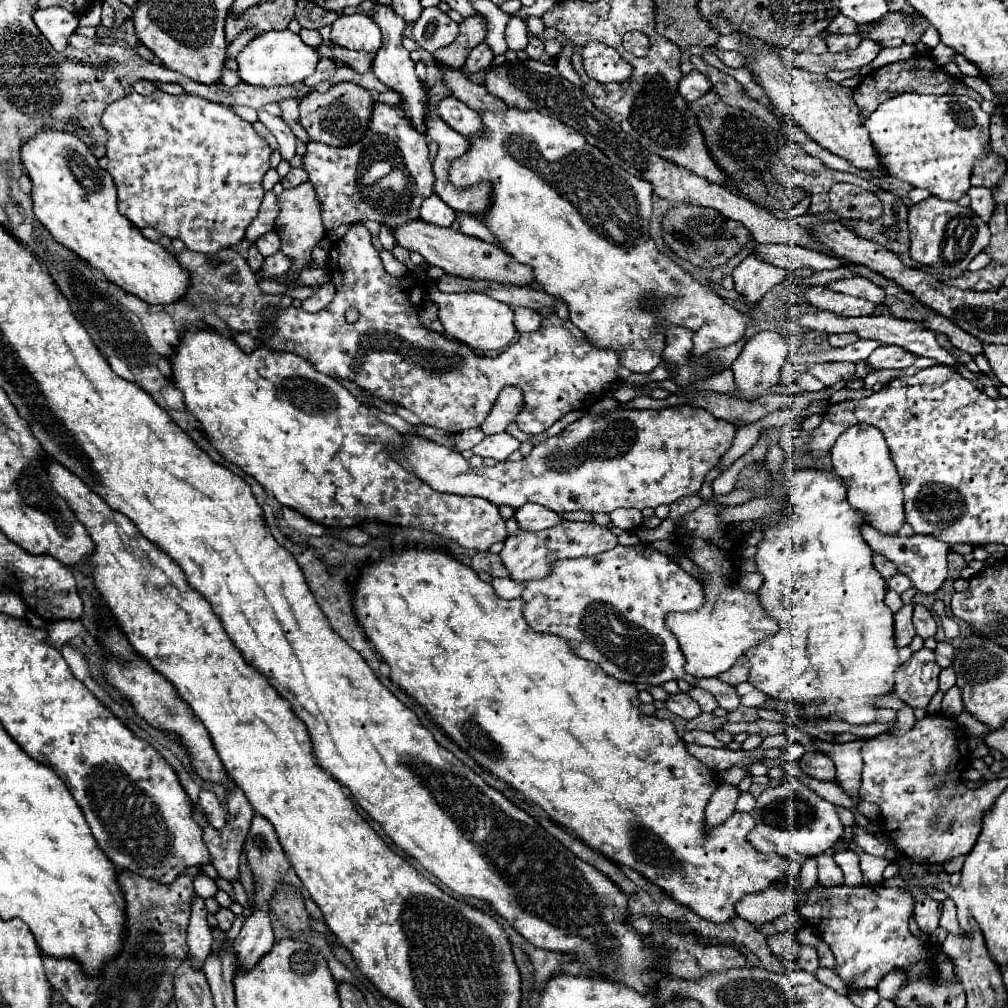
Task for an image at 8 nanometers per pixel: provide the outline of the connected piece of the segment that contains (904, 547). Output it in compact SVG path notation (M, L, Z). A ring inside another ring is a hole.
M862 524L860 532L862 532L864 540L868 542L868 546L872 550L884 554L888 560L892 560L896 564L896 568L900 572L904 572L912 580L912 586L916 590L920 590L922 594L934 594L946 582L946 578L948 578L948 574L946 574L948 544L942 544L934 536L918 536L918 534L910 536L910 538L904 538L904 536L884 536L884 534L880 534L876 528L872 528L868 524Z

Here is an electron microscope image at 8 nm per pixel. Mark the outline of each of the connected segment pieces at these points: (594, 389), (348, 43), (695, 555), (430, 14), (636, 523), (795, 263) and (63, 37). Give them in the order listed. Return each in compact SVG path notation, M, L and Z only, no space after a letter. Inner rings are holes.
M364 224L350 226L346 236L334 242L334 246L330 248L330 276L332 276L332 284L336 286L334 300L326 308L314 314L308 314L296 306L288 306L284 310L266 308L262 312L264 318L260 328L272 324L274 336L270 334L270 338L262 340L262 344L276 352L296 352L296 356L302 356L318 372L332 378L352 380L358 388L370 392L378 400L404 406L410 412L414 412L422 420L422 424L446 430L450 434L458 434L468 428L478 428L488 416L490 408L494 406L494 400L498 398L504 386L522 388L524 404L516 420L518 428L526 434L542 434L570 410L578 410L586 402L590 402L592 406L594 404L592 398L598 398L604 386L612 384L618 378L616 376L616 368L620 366L618 354L614 350L600 350L588 344L586 336L570 320L562 320L556 314L544 316L538 332L520 334L518 342L512 344L508 350L504 350L500 356L496 358L476 356L466 344L452 342L442 334L426 330L418 322L418 306L424 300L422 280L418 280L410 272L402 278L394 278L384 270L380 256L370 256L370 254L378 254L378 250L372 244L372 236L368 228ZM350 306L354 306L360 312L360 318L354 324L346 322L344 318L344 312Z
M342 14L332 24L330 40L342 48L376 52L382 44L382 34L380 34L378 24L370 16L364 16L364 14L346 16L346 14Z
M700 506L690 514L684 514L682 518L676 520L674 526L674 544L678 544L680 548L684 548L688 552L688 558L700 568L702 576L698 578L698 582L704 588L704 606L698 612L672 612L666 616L666 626L670 626L670 632L674 634L674 638L680 644L680 650L686 658L684 670L696 678L712 678L718 676L720 672L724 672L726 668L732 668L736 658L744 654L744 650L752 648L754 644L758 644L758 640L762 636L770 636L774 632L778 632L778 624L774 618L766 616L758 592L746 592L740 586L740 562L742 562L742 544L744 544L744 534L738 532L736 528L732 528L732 524L724 524L720 520L720 508L718 506Z
M424 8L422 16L412 26L412 36L418 48L432 54L438 48L452 44L452 40L458 36L458 24L438 8Z
M618 508L614 512L614 522L612 524L616 524L616 528L630 530L630 528L640 528L642 520L644 520L644 516L642 516L640 510L622 510L622 508Z
M756 244L752 250L754 256L760 260L794 272L796 268L810 268L810 270L834 270L838 268L838 260L832 256L824 256L816 250L806 250L802 246L788 246L788 244Z
M58 6L46 8L46 10L36 8L32 14L32 20L58 52L62 52L68 46L68 38L78 28L78 16L74 16L66 8L58 8Z

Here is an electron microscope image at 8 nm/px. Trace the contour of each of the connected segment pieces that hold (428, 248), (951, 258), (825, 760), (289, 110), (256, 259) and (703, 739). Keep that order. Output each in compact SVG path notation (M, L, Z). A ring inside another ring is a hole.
M422 218L410 220L406 224L400 224L398 228L390 228L396 244L410 252L418 252L424 256L424 260L430 266L442 268L446 274L462 276L462 278L486 278L496 282L516 282L516 284L528 284L534 280L532 270L520 262L516 262L510 254L506 254L502 248L488 244L480 238L466 236L462 232L456 232L452 228L442 228L430 222L424 222Z
M936 196L922 200L910 208L910 256L938 272L940 280L958 278L968 270L970 260L990 244L990 228L970 208L958 206L950 200L938 200Z
M808 752L800 760L800 768L804 774L808 774L814 780L824 780L824 782L834 782L836 778L836 766L826 754L818 752Z
M294 98L282 100L280 102L280 108L282 108L282 120L292 128L292 132L298 136L300 142L308 144L310 142L310 136L306 134L306 130L300 124L300 118L298 118L298 100L294 100Z
M250 246L250 252L248 252L248 264L250 264L250 268L252 268L254 274L258 274L260 268L262 268L262 264L264 264L264 258L262 258L260 252L256 250L256 246Z
M691 730L682 737L684 742L688 744L698 744L698 746L712 746L712 748L720 748L724 746L720 740L714 738L712 732L704 732L704 730Z

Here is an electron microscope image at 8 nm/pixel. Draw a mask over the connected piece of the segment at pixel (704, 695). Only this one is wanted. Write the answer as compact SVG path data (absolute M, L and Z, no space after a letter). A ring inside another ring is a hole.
M694 686L694 688L690 688L690 692L688 692L698 704L700 704L700 708L702 708L702 712L714 712L714 708L718 706L718 702L716 702L716 698L710 694L710 692L706 692L706 690L702 690L702 688L698 688L698 686Z

